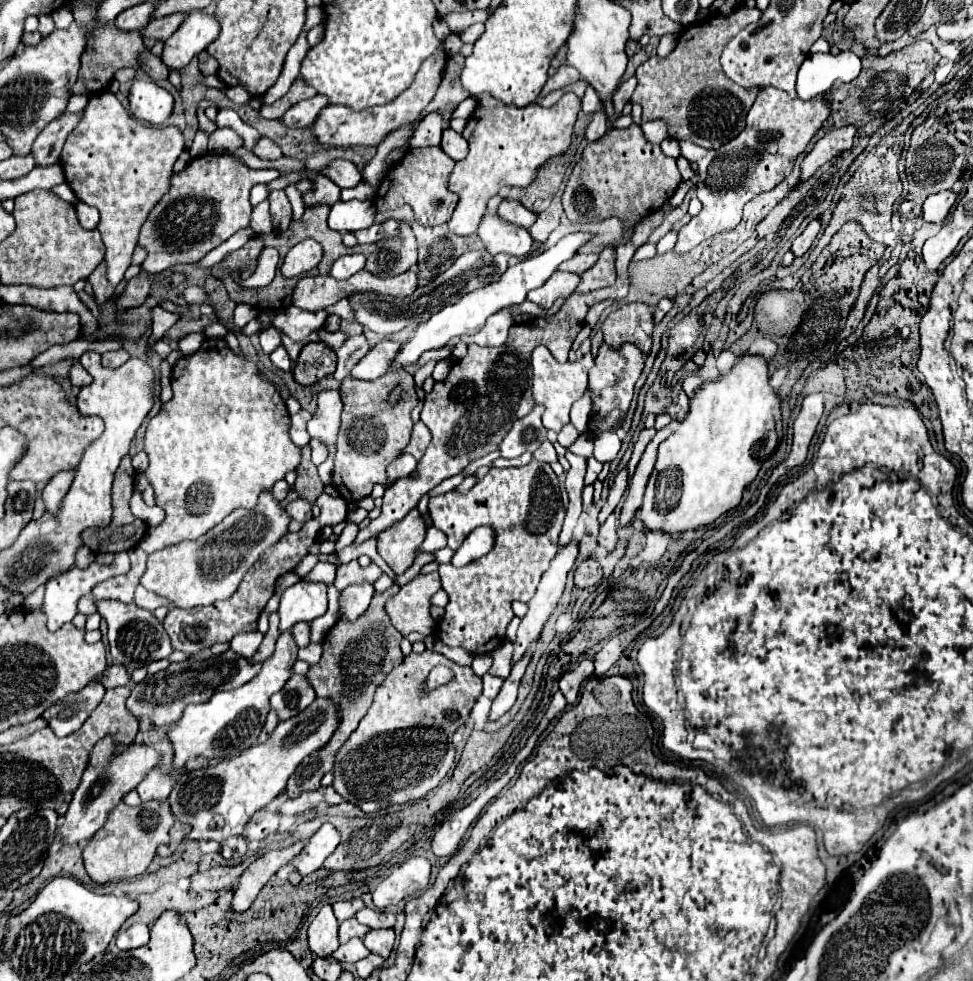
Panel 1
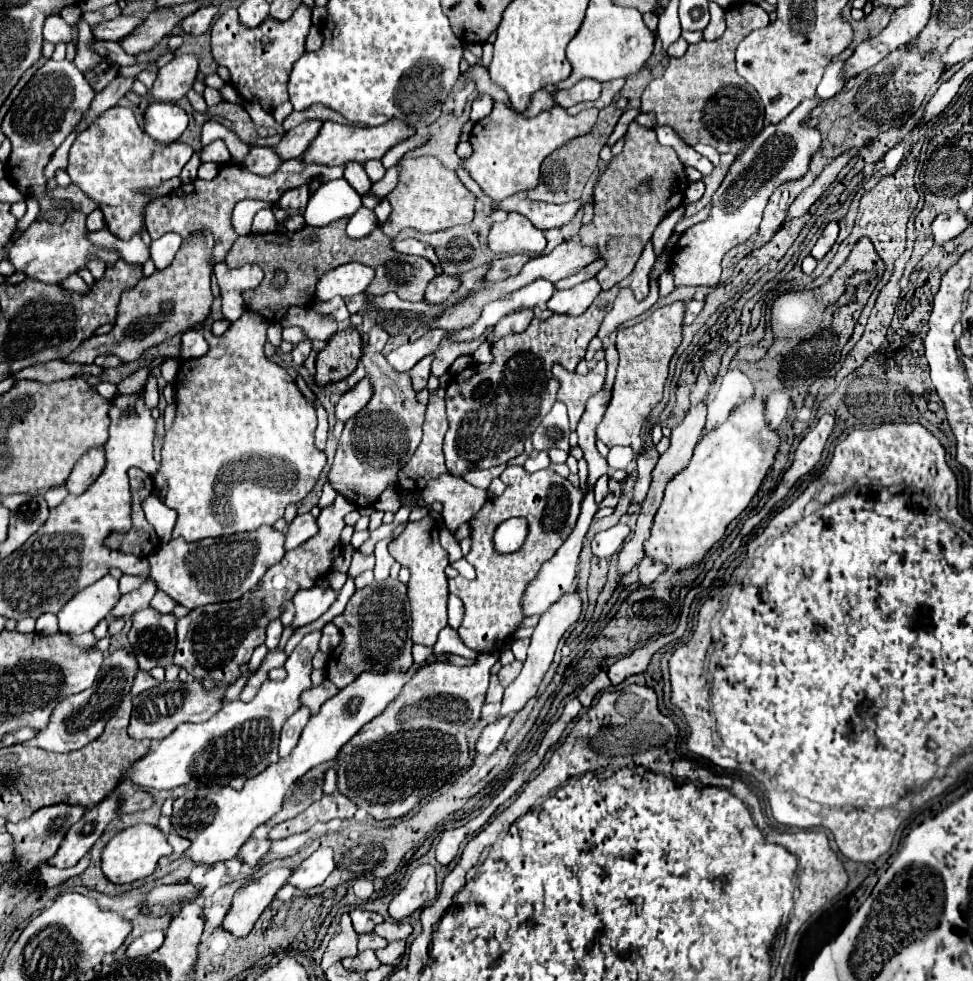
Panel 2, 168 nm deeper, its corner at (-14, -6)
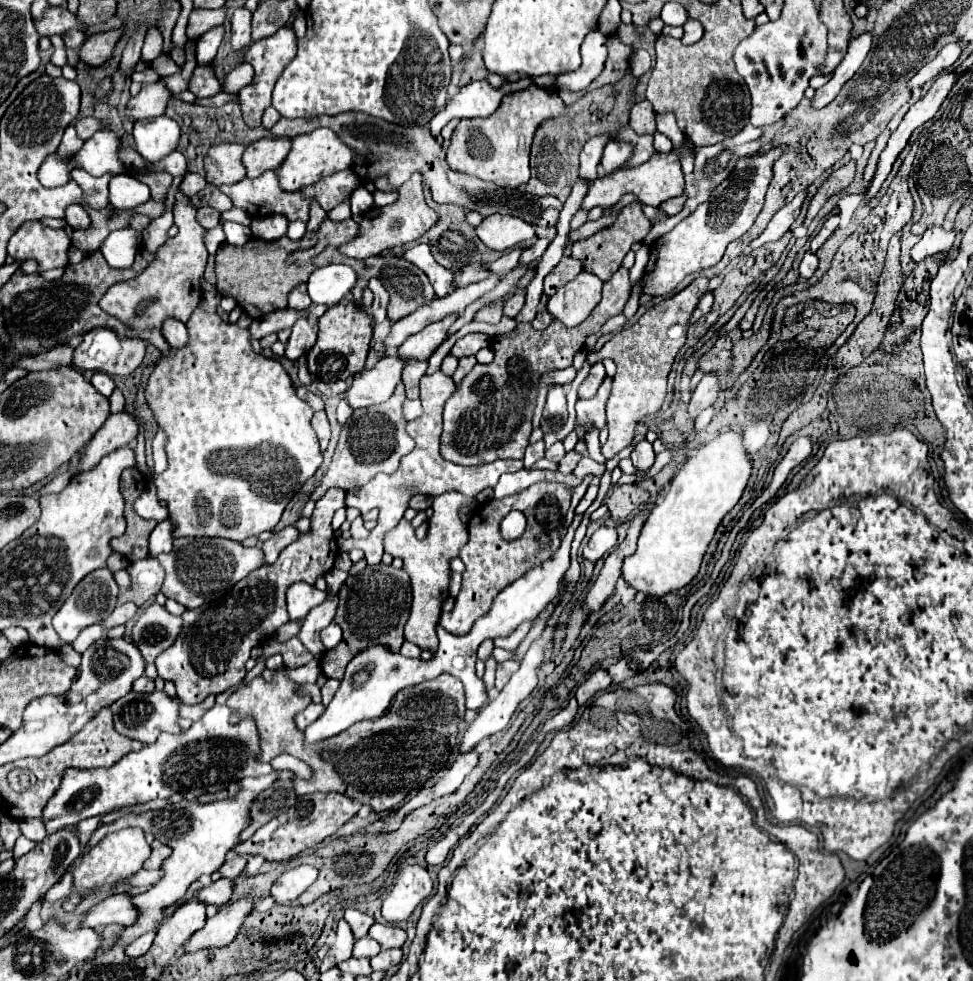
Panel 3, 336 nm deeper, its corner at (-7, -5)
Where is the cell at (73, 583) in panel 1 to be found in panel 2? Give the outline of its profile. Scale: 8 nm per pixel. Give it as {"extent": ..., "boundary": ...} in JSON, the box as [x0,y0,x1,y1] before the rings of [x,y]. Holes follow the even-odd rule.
{"extent":[58,575,118,633],"boundary":[[[104,575],[78,595],[74,595],[58,613],[62,633],[86,633],[92,631],[102,619],[106,619],[112,607],[118,603],[118,579]]]}

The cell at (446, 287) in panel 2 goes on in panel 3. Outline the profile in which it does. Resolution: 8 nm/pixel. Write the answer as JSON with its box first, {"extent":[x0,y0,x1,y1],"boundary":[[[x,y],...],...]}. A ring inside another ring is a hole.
{"extent":[453,266,489,288],"boundary":[[[463,266],[459,272],[455,272],[455,278],[453,278],[453,286],[455,288],[461,288],[461,286],[467,286],[471,282],[479,282],[481,278],[487,278],[489,272],[485,270],[485,266]]]}

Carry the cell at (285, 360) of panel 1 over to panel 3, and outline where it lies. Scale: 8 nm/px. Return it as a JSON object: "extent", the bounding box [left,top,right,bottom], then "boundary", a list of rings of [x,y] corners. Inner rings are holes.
{"extent":[285,320,317,360],"boundary":[[[299,320],[293,326],[291,338],[289,338],[287,346],[285,346],[285,356],[289,360],[297,360],[299,356],[303,356],[303,354],[307,354],[311,350],[311,346],[315,344],[315,338],[317,338],[315,328],[307,320]]]}

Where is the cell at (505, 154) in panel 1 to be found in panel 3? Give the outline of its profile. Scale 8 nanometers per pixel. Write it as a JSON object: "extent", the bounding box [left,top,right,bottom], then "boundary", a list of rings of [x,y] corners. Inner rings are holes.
{"extent":[447,86,565,188],"boundary":[[[531,86],[527,90],[511,92],[491,116],[459,122],[457,130],[453,132],[451,146],[447,148],[447,164],[455,172],[495,182],[497,186],[517,188],[529,180],[529,152],[535,132],[543,122],[563,114],[565,104],[555,90]]]}

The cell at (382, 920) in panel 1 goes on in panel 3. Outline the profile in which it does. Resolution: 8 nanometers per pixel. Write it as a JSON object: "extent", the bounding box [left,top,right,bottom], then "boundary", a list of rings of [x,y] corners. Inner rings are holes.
{"extent":[369,922,407,948],"boundary":[[[377,922],[369,930],[369,936],[375,938],[381,944],[381,948],[401,948],[407,938],[405,930],[393,926],[393,924],[377,924]]]}

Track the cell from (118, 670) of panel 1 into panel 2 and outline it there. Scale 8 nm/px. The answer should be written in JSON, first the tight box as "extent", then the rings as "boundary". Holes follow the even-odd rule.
{"extent":[132,671,158,695],"boundary":[[[140,671],[140,673],[136,675],[136,679],[134,679],[132,695],[138,695],[138,693],[142,693],[142,691],[146,691],[146,689],[156,687],[156,685],[158,685],[158,681],[156,681],[148,671]]]}

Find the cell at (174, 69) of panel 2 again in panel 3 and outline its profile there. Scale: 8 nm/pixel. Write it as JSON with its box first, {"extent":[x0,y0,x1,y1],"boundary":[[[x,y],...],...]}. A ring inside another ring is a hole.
{"extent":[127,80,171,120],"boundary":[[[157,80],[153,84],[143,84],[141,92],[129,100],[127,104],[127,114],[133,120],[141,120],[141,118],[155,118],[165,114],[167,102],[171,98],[171,90],[167,88],[165,80]]]}

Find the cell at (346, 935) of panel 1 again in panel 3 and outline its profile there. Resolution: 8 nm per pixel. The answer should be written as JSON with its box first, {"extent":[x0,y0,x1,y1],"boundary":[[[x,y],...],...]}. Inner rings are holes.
{"extent":[353,936,381,958],"boundary":[[[365,936],[365,938],[359,938],[355,940],[355,948],[353,948],[353,956],[355,958],[373,958],[377,952],[381,950],[381,946],[371,938],[371,936]]]}

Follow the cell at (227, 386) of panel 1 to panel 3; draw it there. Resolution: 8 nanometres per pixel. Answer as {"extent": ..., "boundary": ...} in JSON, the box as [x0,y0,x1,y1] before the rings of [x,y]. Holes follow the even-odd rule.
{"extent":[145,290,323,542],"boundary":[[[209,290],[209,292],[203,294],[201,310],[197,310],[197,314],[193,314],[193,318],[189,318],[189,322],[187,322],[187,330],[189,330],[189,338],[191,338],[189,346],[185,350],[171,350],[169,358],[161,358],[157,362],[149,382],[147,382],[147,388],[145,388],[147,402],[149,402],[149,406],[155,414],[157,424],[165,430],[165,434],[169,438],[167,446],[165,446],[169,466],[163,474],[151,476],[151,482],[157,488],[159,500],[163,500],[169,508],[169,518],[175,524],[173,538],[181,538],[181,536],[219,536],[219,538],[229,538],[229,540],[241,542],[249,536],[259,536],[261,532],[277,526],[287,502],[317,472],[317,468],[323,462],[323,456],[321,456],[321,450],[317,446],[317,436],[313,434],[313,428],[311,428],[313,408],[305,400],[297,398],[289,374],[285,372],[285,368],[277,360],[265,358],[265,356],[253,352],[251,334],[249,334],[247,328],[239,328],[237,324],[227,324],[217,316],[215,308],[219,306],[219,300],[221,300],[221,294],[217,290]]]}

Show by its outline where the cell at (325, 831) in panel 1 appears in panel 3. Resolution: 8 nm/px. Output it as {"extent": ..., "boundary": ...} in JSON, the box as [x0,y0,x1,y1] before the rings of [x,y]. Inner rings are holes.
{"extent":[271,864,319,904],"boundary":[[[299,864],[285,870],[271,888],[271,896],[277,904],[289,904],[299,898],[319,876],[319,870],[311,864]]]}

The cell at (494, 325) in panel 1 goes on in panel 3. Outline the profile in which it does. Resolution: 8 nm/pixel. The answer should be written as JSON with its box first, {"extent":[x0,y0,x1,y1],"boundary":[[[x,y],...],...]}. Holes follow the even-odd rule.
{"extent":[503,292,525,318],"boundary":[[[521,292],[521,294],[515,294],[509,302],[505,302],[505,306],[503,306],[503,316],[515,318],[515,316],[519,314],[519,310],[523,308],[523,300],[525,300],[525,294]]]}

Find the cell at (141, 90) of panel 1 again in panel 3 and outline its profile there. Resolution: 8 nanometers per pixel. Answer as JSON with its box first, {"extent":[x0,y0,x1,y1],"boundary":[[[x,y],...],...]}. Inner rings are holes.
{"extent":[133,114,179,162],"boundary":[[[165,114],[157,118],[145,118],[135,122],[133,140],[137,152],[145,160],[155,162],[157,158],[163,158],[163,154],[169,154],[177,148],[179,126],[173,118]]]}

